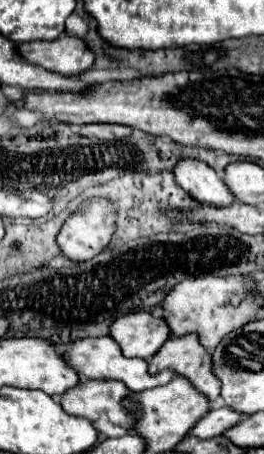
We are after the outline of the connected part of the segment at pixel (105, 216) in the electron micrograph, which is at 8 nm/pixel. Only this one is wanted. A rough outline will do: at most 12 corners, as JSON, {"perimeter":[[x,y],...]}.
{"perimeter":[[92,199],[58,233],[70,261],[90,261],[114,233],[114,209]]}

